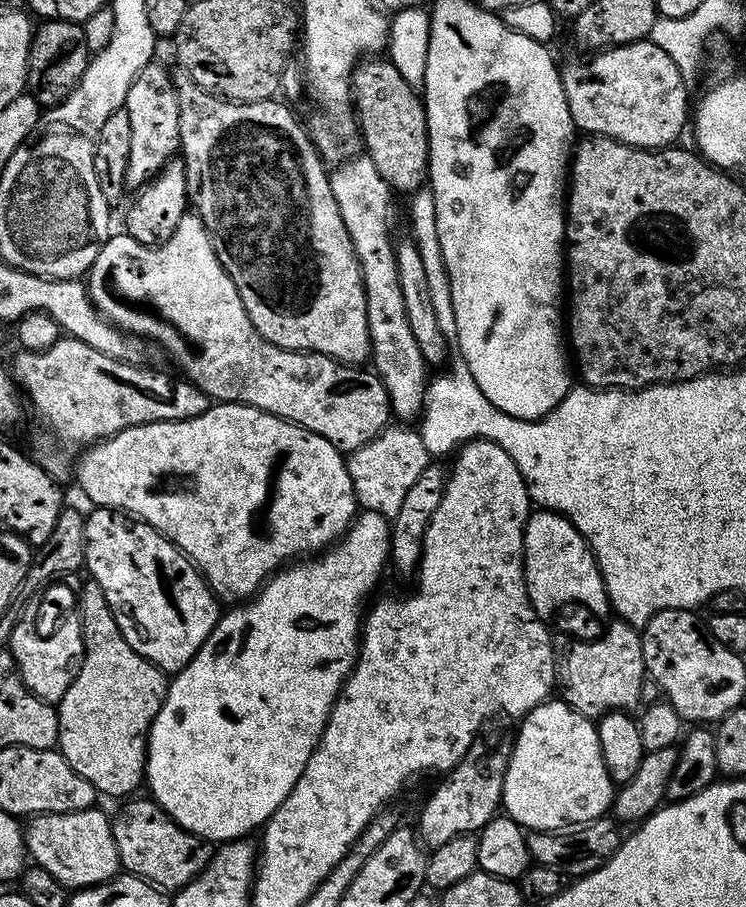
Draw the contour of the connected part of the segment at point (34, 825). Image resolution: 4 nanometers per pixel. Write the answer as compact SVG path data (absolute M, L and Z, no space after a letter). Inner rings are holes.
M82 806L73 812L43 812L41 816L31 817L22 829L24 847L27 855L36 859L33 860L35 867L50 870L50 874L54 874L54 878L58 878L58 882L62 882L69 890L87 890L95 884L104 884L121 871L118 846L114 846L111 819L109 813L104 813L100 808Z

